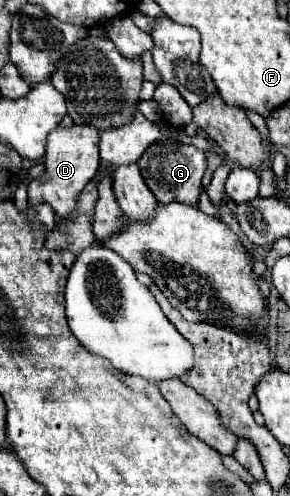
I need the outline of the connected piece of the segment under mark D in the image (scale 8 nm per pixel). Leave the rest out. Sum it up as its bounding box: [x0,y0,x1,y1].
[28,126,100,218]

